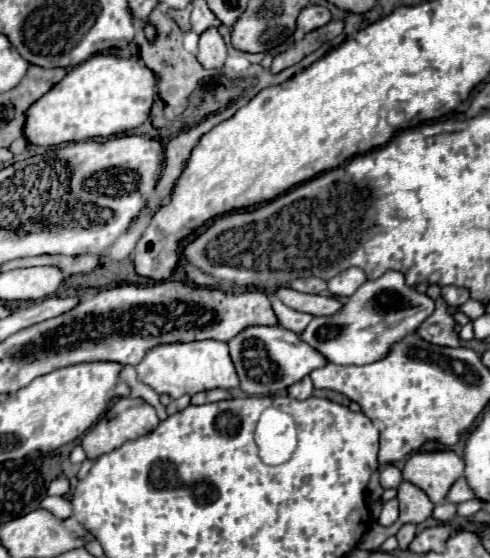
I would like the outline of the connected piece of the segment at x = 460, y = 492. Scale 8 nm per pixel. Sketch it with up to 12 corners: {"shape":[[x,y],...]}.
{"shape":[[460,477],[446,495],[448,503],[474,499],[466,479]]}

